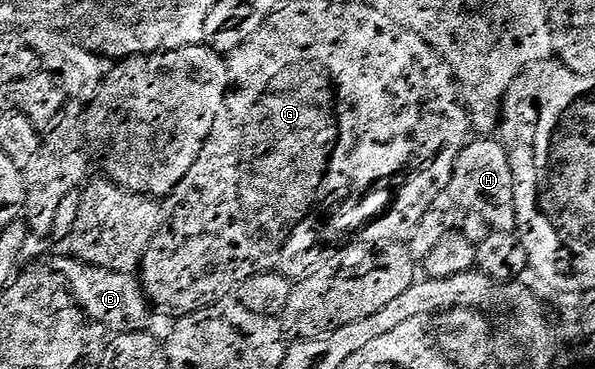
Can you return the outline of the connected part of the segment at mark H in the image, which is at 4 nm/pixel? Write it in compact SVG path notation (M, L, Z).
M497 138L477 139L466 144L465 149L459 154L447 189L448 195L458 209L466 208L471 215L478 216L485 224L490 224L488 227L492 231L513 232L517 226L517 215L513 193L513 171L509 161L510 149L493 140Z

